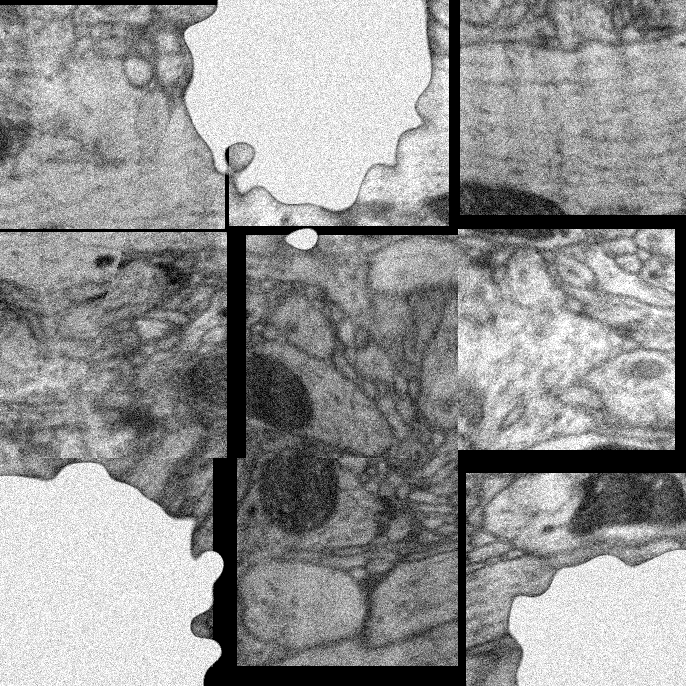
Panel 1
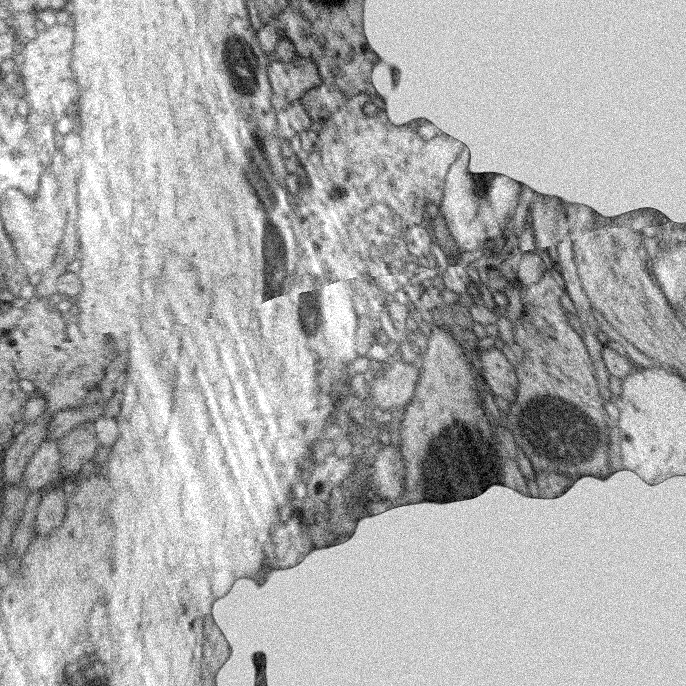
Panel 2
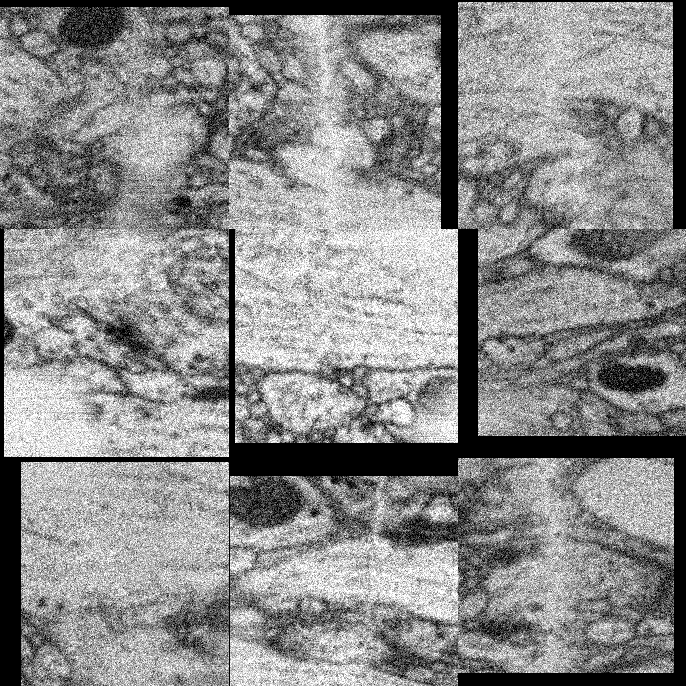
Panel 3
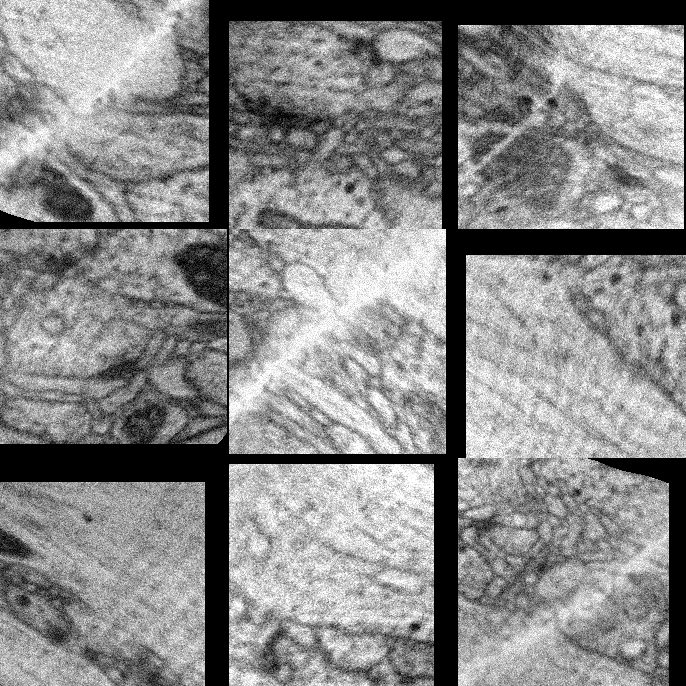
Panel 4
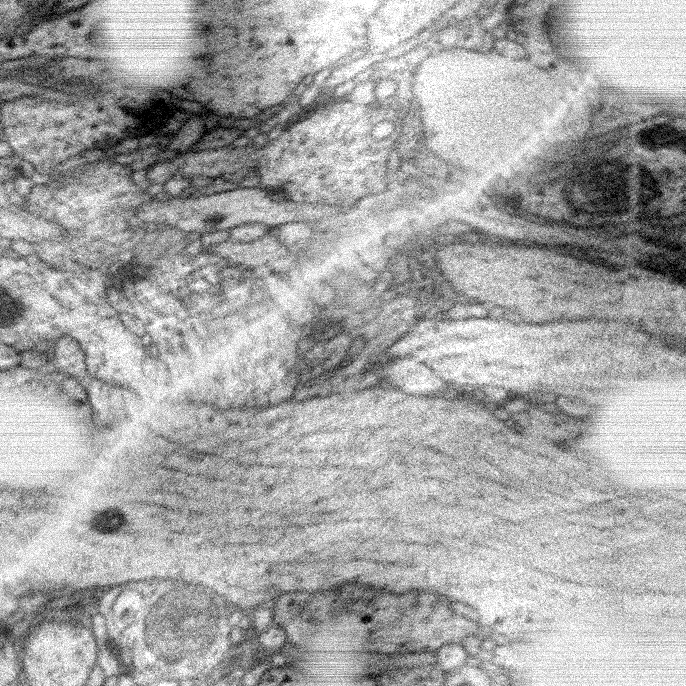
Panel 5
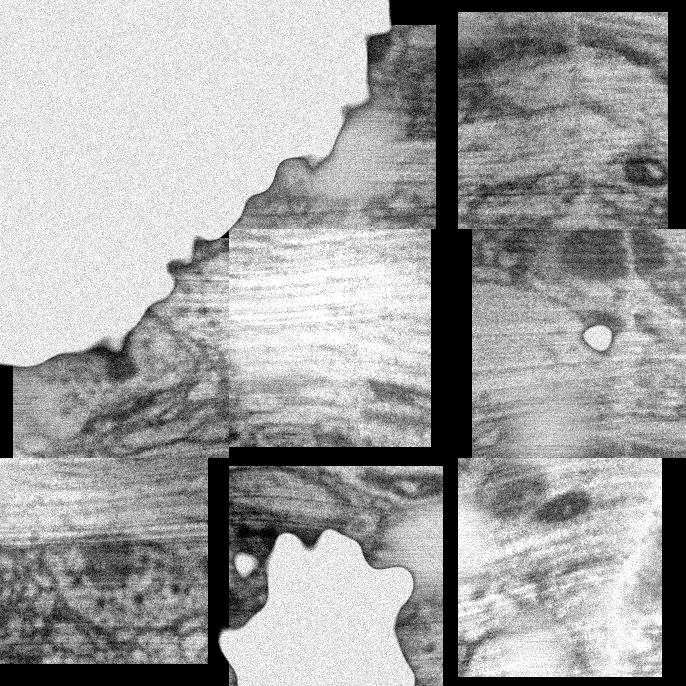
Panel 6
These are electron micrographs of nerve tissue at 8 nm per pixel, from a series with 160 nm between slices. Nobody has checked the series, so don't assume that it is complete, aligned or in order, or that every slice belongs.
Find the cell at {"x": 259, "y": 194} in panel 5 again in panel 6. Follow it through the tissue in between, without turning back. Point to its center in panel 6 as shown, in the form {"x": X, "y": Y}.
{"x": 403, "y": 481}

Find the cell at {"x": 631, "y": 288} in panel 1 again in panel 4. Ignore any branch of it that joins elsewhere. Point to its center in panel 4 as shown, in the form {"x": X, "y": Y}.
{"x": 362, "y": 650}

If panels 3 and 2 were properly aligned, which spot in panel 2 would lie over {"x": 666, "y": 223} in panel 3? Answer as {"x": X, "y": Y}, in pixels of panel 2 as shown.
{"x": 32, "y": 459}

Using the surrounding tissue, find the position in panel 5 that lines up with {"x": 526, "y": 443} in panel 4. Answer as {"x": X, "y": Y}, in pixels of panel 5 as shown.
{"x": 475, "y": 475}

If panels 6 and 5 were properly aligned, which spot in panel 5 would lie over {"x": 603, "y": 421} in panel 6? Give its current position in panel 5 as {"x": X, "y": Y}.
{"x": 610, "y": 213}

